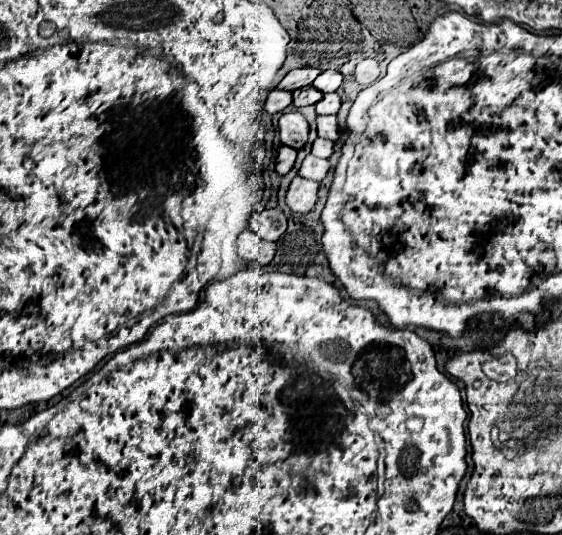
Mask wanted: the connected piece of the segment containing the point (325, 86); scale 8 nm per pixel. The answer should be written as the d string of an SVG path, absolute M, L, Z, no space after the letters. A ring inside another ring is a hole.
M328 69L328 71L322 71L312 85L322 93L332 93L332 91L336 91L340 87L340 83L342 83L342 75L338 71Z

